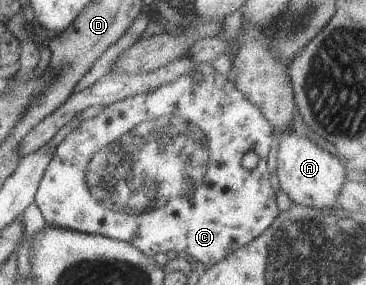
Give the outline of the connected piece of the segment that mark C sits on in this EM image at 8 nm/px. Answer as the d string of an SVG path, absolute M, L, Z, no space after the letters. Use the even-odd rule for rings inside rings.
M194 63L194 66L196 66L196 72L200 72L202 76L200 80L197 80L198 82L192 76L182 76L182 78L177 78L176 82L162 84L160 88L156 88L150 94L137 94L132 98L112 103L110 106L105 106L104 110L95 117L83 120L78 128L74 128L63 138L62 142L57 145L56 154L54 154L52 162L48 164L48 170L44 172L44 178L40 180L40 186L35 194L35 206L40 209L46 224L124 241L149 257L154 257L159 252L166 254L172 250L185 253L207 268L224 260L231 252L256 240L278 218L281 213L276 204L279 193L276 193L270 185L271 173L267 163L268 152L276 143L279 132L275 132L270 122L264 118L264 114L250 100L244 98L244 94L234 86L234 82L230 82L226 78L226 75L218 73L211 64ZM248 152L257 155L258 165L256 168L243 167L242 158Z

